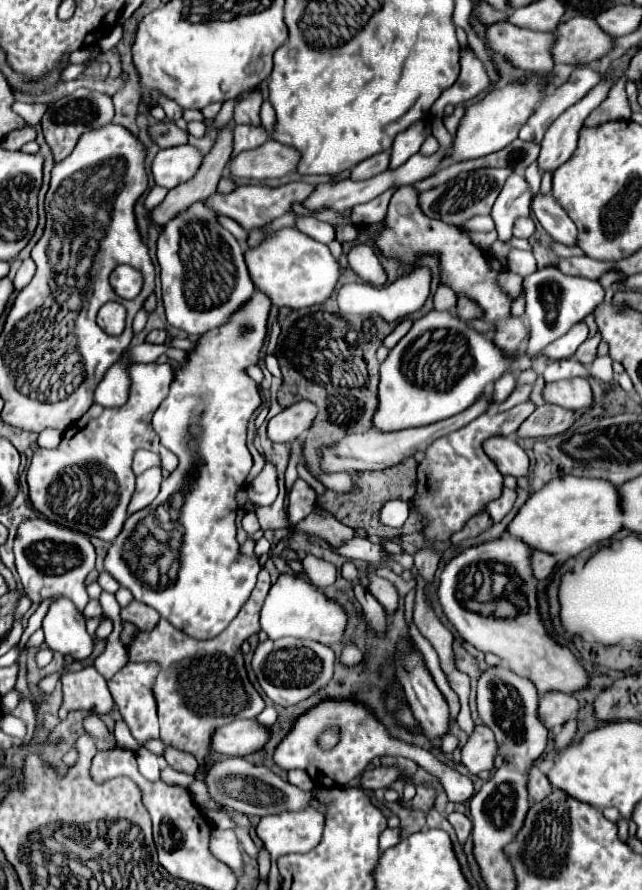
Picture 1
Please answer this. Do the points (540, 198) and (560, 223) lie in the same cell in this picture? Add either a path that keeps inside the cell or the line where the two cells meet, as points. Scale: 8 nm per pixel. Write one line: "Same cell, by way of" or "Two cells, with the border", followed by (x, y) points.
Same cell, by way of (560, 220)

